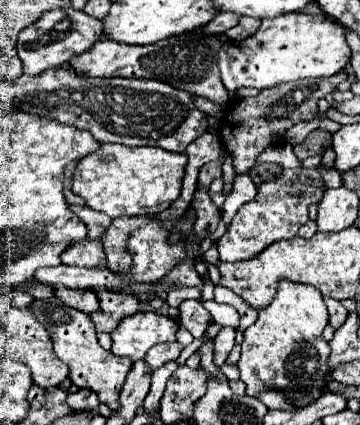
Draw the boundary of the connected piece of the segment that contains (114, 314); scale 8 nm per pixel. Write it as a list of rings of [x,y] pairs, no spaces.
[[[100,286],[92,288],[92,292],[96,292],[100,298],[100,310],[96,310],[96,314],[90,314],[98,332],[112,332],[124,316],[132,316],[140,308],[138,298],[132,294],[110,292]]]

